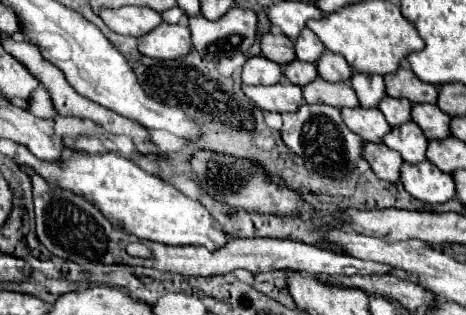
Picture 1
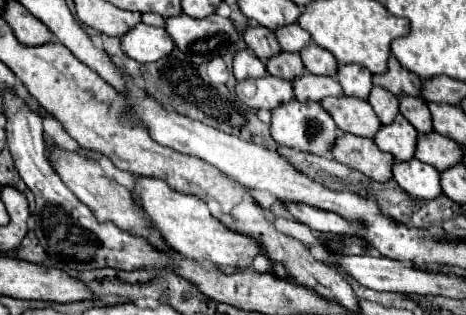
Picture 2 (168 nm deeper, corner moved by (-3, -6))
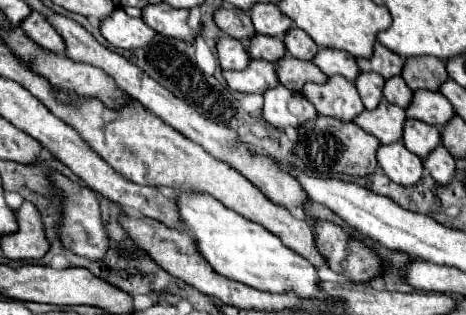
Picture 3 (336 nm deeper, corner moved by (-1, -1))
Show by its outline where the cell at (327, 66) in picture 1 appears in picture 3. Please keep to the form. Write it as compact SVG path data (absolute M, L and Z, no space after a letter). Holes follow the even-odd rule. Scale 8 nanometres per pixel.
M297 27L289 29L289 33L285 33L283 43L285 43L285 49L289 55L307 59L307 61L311 61L315 57L315 53L319 51L319 47L313 43L313 39L307 33L301 33L301 29L297 29Z

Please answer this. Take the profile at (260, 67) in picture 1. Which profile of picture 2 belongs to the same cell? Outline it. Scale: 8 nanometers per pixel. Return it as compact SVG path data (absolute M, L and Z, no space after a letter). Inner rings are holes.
M241 50L235 54L233 74L237 80L247 80L247 78L263 78L267 76L267 70L265 64L255 54L251 54L251 50Z

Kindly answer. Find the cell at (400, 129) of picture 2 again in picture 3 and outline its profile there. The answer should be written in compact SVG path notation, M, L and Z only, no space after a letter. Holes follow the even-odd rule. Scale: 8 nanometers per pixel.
M381 99L377 109L373 109L373 111L365 109L363 113L359 113L353 119L353 123L357 123L367 133L375 135L383 145L387 145L387 143L399 141L403 137L405 119L407 119L407 115L399 105L393 105L385 99Z

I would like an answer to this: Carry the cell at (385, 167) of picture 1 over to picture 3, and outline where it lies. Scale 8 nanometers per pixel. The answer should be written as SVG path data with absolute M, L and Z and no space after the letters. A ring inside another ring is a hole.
M319 115L297 129L299 141L293 145L293 155L297 155L303 165L313 173L313 177L331 177L345 173L351 177L367 177L377 169L377 147L381 145L373 135L365 133L359 125L351 121L337 121L335 117Z

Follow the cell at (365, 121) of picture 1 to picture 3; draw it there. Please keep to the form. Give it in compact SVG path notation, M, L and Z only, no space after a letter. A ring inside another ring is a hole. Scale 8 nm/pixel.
M327 77L325 83L305 83L301 93L305 95L305 99L311 101L311 105L317 109L317 113L331 115L341 121L353 121L353 117L357 117L365 109L355 85L351 81L347 81L345 77Z

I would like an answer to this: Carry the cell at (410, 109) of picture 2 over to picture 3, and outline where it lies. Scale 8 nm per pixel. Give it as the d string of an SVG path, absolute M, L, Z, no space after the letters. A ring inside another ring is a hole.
M391 77L385 81L385 87L383 87L383 95L387 101L393 101L395 105L399 107L407 107L411 97L413 97L413 91L405 85L405 81L401 77Z

